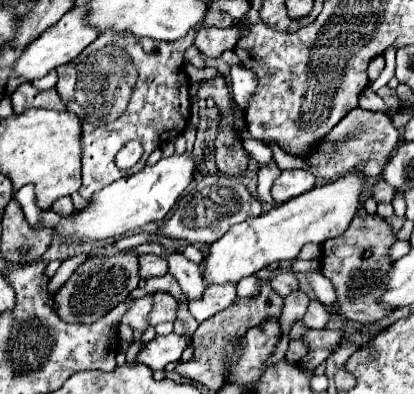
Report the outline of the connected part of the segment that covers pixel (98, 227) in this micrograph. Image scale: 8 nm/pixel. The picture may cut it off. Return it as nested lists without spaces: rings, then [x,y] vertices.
[[[188,154],[170,158],[162,158],[154,166],[144,166],[136,174],[128,174],[100,192],[94,192],[88,204],[80,210],[74,210],[70,216],[60,216],[54,210],[40,210],[32,200],[32,186],[24,186],[16,192],[16,200],[22,206],[26,222],[32,228],[52,228],[64,242],[80,244],[80,242],[100,242],[106,238],[122,236],[136,228],[142,228],[150,222],[160,222],[174,206],[178,196],[186,190],[186,186],[194,178],[194,160]]]

